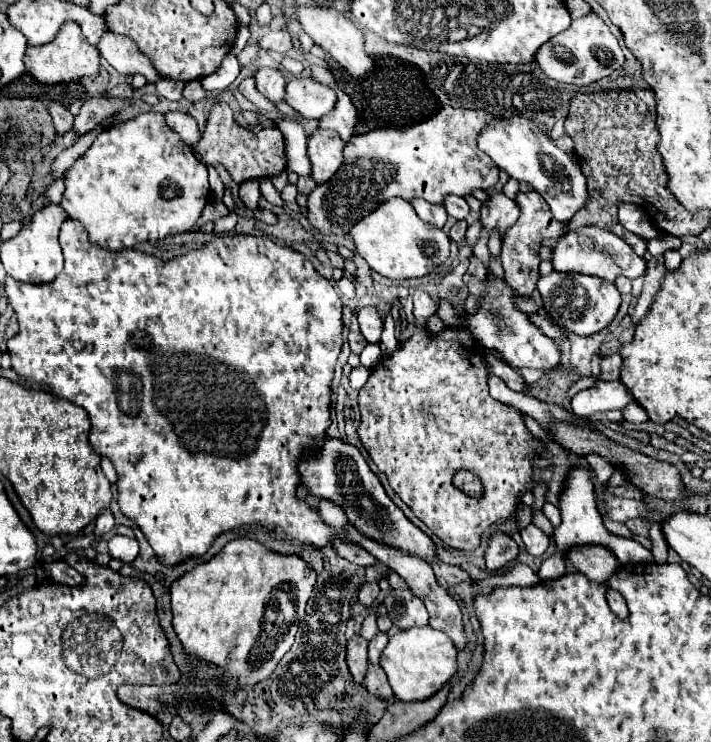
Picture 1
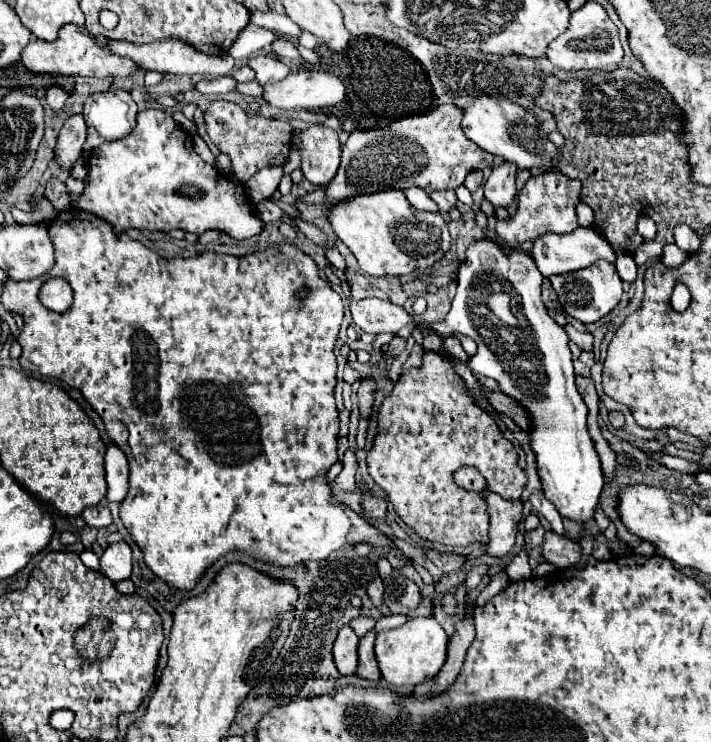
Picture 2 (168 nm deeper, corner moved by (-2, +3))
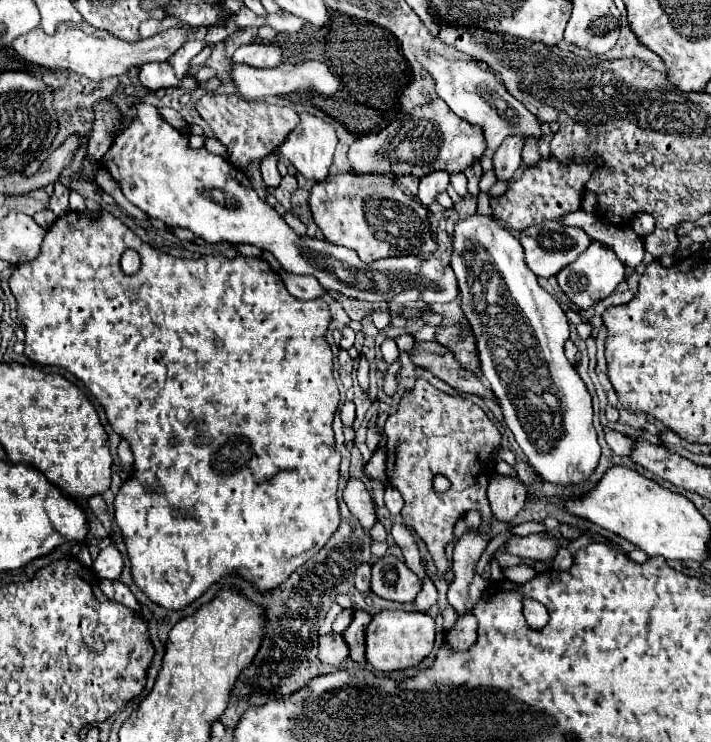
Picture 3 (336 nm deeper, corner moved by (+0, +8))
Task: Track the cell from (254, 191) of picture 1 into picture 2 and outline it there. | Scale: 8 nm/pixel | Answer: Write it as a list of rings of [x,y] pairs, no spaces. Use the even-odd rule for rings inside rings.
[[[265,167],[253,175],[245,183],[245,191],[249,195],[251,203],[259,203],[263,199],[271,199],[273,191],[279,187],[279,181],[283,177],[283,167]]]

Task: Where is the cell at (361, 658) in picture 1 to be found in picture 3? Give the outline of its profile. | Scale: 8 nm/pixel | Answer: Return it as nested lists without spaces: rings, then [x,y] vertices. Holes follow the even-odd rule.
[[[323,634],[323,636],[319,636],[317,658],[319,658],[323,664],[341,668],[341,664],[349,658],[349,654],[347,654],[347,644],[343,642],[343,636],[341,636],[341,634]]]

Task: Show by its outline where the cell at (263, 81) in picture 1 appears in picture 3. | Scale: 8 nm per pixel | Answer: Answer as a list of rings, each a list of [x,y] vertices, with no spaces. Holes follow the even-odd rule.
[[[243,44],[235,50],[237,62],[257,66],[257,68],[273,68],[281,64],[281,48],[275,44]]]

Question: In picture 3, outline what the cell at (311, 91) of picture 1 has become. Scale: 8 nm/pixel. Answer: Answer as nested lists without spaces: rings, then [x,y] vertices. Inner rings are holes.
[[[231,62],[231,70],[229,76],[237,88],[237,92],[245,98],[245,100],[261,100],[265,96],[285,96],[291,94],[295,90],[315,90],[319,94],[331,96],[337,92],[339,82],[337,78],[329,72],[329,68],[321,62],[305,62],[305,64],[279,64],[275,68],[255,68],[249,64],[239,64],[239,62]]]

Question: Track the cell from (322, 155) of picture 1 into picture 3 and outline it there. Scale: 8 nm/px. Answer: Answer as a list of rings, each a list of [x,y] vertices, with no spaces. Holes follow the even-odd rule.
[[[303,112],[299,118],[301,122],[289,132],[279,150],[305,178],[325,180],[337,146],[335,130],[313,114]]]

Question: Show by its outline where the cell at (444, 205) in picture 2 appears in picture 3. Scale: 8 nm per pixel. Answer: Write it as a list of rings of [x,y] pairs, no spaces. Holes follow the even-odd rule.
[[[435,172],[435,174],[427,174],[421,178],[421,184],[419,184],[419,192],[417,192],[417,198],[423,202],[423,204],[431,204],[435,202],[435,196],[439,192],[445,192],[449,186],[449,174],[443,174],[443,172]]]

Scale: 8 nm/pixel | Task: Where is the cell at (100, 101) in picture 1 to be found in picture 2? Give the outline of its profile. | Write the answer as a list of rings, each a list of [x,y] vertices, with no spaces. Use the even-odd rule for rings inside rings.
[[[81,113],[71,115],[65,121],[65,125],[57,137],[55,159],[57,159],[59,167],[63,167],[67,171],[73,167],[73,163],[77,161],[77,157],[83,151],[85,139],[87,139],[87,123],[85,123],[83,115]]]

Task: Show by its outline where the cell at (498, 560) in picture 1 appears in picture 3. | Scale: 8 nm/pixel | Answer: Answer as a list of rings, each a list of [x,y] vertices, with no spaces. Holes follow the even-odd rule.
[[[495,472],[487,486],[487,498],[491,510],[503,522],[511,522],[517,516],[517,512],[525,504],[525,496],[527,496],[527,486],[513,476],[501,476]]]

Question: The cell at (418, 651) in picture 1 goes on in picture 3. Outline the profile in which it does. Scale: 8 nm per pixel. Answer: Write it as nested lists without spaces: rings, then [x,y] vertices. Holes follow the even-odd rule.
[[[381,610],[371,616],[365,630],[365,658],[379,672],[393,672],[423,662],[435,644],[435,620],[425,612]]]

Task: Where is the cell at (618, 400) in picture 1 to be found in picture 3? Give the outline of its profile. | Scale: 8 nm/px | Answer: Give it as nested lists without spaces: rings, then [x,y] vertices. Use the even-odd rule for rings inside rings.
[[[475,212],[457,220],[453,230],[451,268],[459,280],[463,312],[475,330],[481,370],[491,382],[493,394],[503,410],[505,424],[529,458],[529,464],[541,478],[555,484],[587,480],[597,468],[601,448],[591,422],[591,396],[573,364],[565,358],[563,344],[569,338],[569,322],[563,308],[537,284],[535,274],[531,274],[523,262],[523,248],[519,240],[493,216]]]

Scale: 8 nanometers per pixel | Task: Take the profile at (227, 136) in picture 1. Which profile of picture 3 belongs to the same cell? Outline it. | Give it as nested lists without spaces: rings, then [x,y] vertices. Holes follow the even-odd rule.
[[[205,94],[195,102],[195,110],[215,132],[215,138],[227,148],[229,162],[237,168],[245,168],[249,162],[271,154],[299,124],[297,112],[289,106],[267,104],[263,100],[249,102],[235,94]]]

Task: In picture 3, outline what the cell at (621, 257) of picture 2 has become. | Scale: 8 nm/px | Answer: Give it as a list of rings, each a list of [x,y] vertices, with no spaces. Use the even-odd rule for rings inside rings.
[[[577,210],[577,212],[561,216],[559,224],[581,226],[589,234],[589,238],[605,242],[605,246],[611,246],[615,250],[615,254],[619,254],[619,260],[625,266],[635,268],[637,264],[641,264],[641,260],[645,256],[643,238],[637,236],[631,226],[615,226],[585,210]]]

